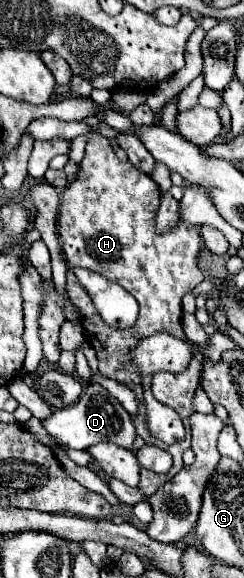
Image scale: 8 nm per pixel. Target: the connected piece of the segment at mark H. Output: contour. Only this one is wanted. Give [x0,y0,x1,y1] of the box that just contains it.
[59,133,204,379]

